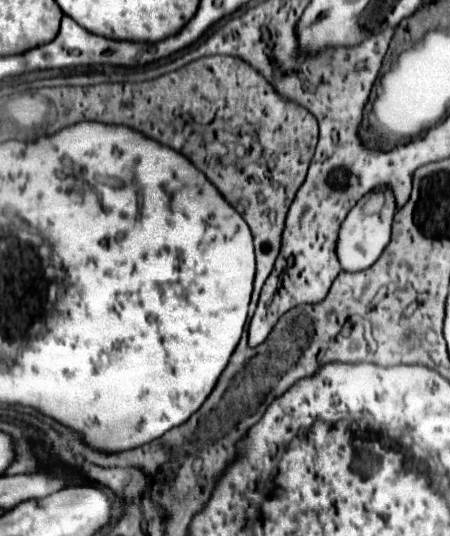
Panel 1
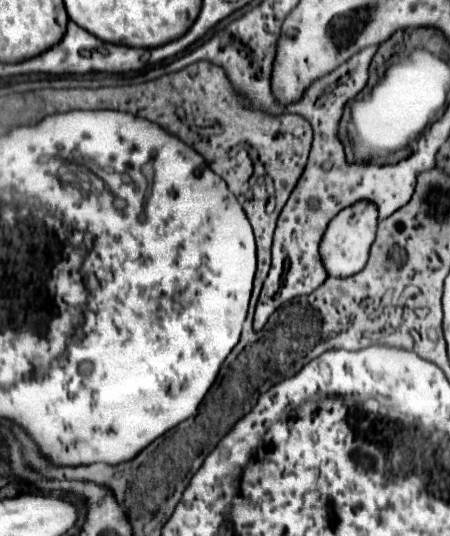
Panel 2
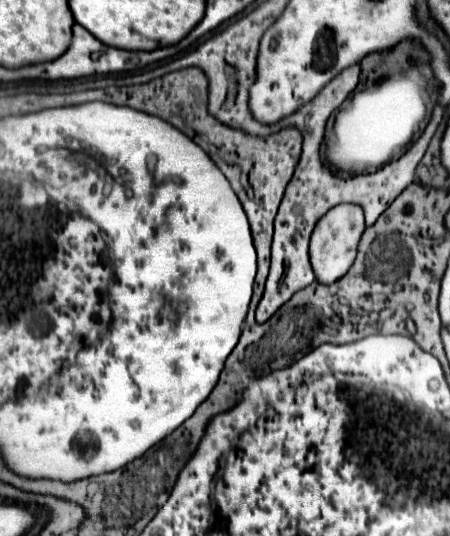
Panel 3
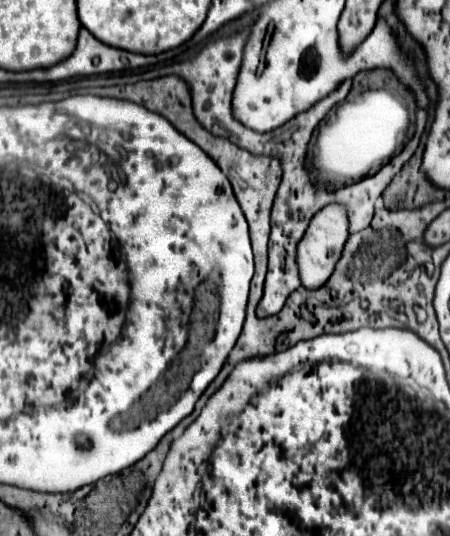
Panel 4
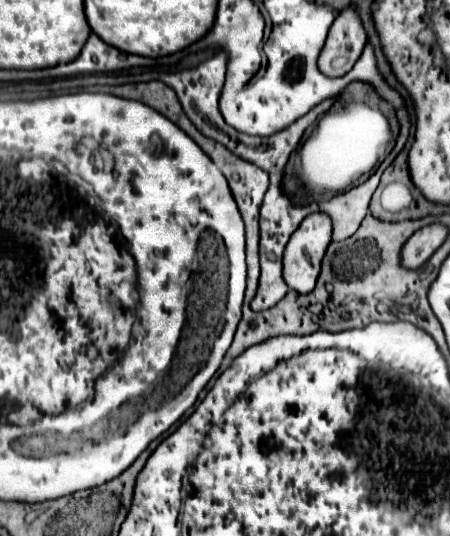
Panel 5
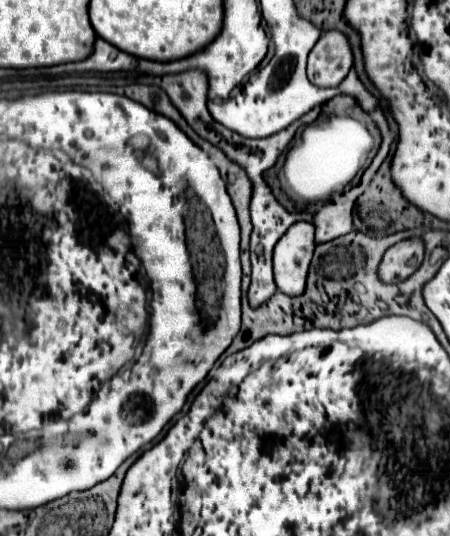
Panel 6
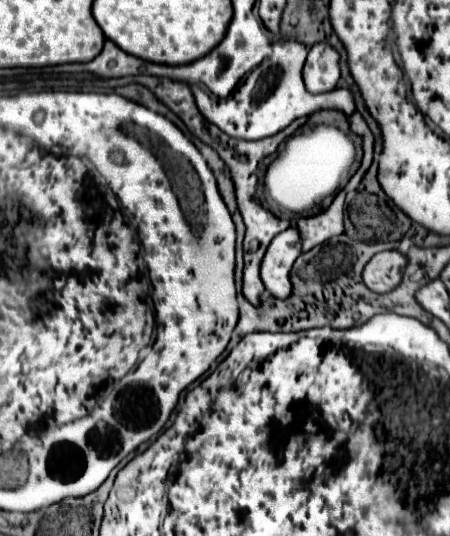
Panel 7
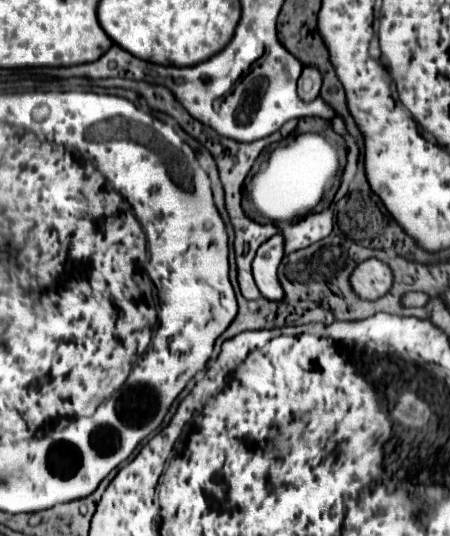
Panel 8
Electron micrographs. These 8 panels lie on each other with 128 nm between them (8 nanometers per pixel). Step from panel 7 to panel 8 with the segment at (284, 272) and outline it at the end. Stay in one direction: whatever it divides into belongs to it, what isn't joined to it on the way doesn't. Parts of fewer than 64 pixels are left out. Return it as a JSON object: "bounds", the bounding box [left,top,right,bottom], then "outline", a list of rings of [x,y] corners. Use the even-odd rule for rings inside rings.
{"bounds":[252,234,284,300],"outline":[[[276,234],[258,248],[256,258],[252,262],[254,282],[266,300],[282,300],[284,298],[284,290],[276,276],[282,256],[284,256],[284,240],[280,234]]]}

